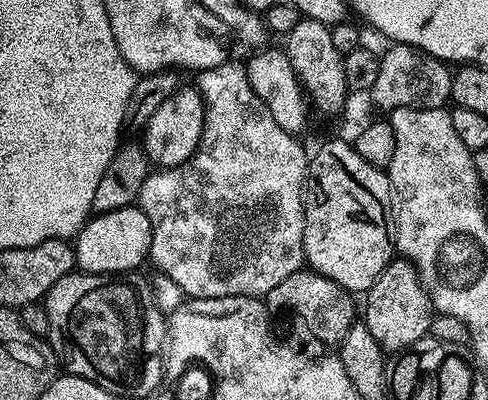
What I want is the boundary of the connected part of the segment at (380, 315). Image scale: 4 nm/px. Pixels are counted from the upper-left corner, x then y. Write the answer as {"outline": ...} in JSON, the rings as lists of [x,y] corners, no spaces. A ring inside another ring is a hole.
{"outline":[[[402,257],[392,258],[391,263],[377,277],[377,281],[365,293],[367,316],[365,322],[369,333],[377,337],[384,352],[398,353],[412,347],[418,339],[424,338],[431,330],[433,308],[427,290],[419,281],[415,267]]]}

